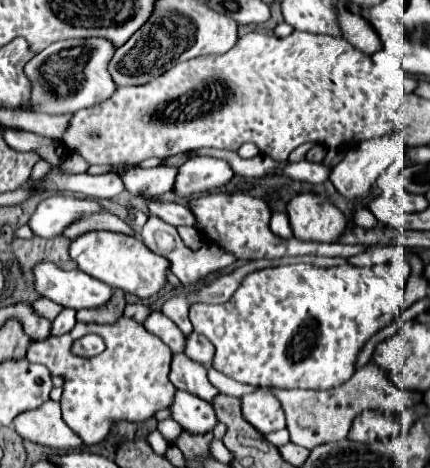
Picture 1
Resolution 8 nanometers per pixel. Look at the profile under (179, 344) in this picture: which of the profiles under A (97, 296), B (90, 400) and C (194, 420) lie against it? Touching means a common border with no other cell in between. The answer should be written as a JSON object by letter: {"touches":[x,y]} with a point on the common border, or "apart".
{"A":"apart","B":{"touches":[159,338]},"C":"apart"}

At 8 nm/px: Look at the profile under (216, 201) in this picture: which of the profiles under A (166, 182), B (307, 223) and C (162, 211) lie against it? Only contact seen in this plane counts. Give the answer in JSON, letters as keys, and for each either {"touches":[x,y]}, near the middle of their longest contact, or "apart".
{"A":"apart","B":{"touches":[313,241]},"C":{"touches":[193,214]}}

